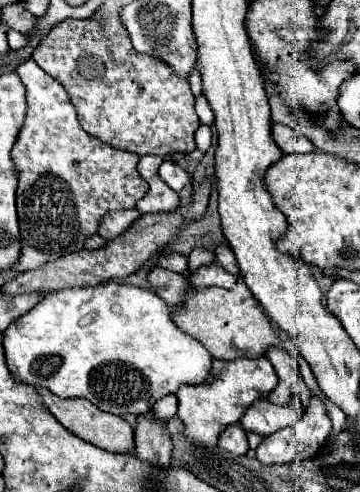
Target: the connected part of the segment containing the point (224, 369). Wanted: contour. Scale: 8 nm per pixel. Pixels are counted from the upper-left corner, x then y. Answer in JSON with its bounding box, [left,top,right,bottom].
[177,355,277,447]

